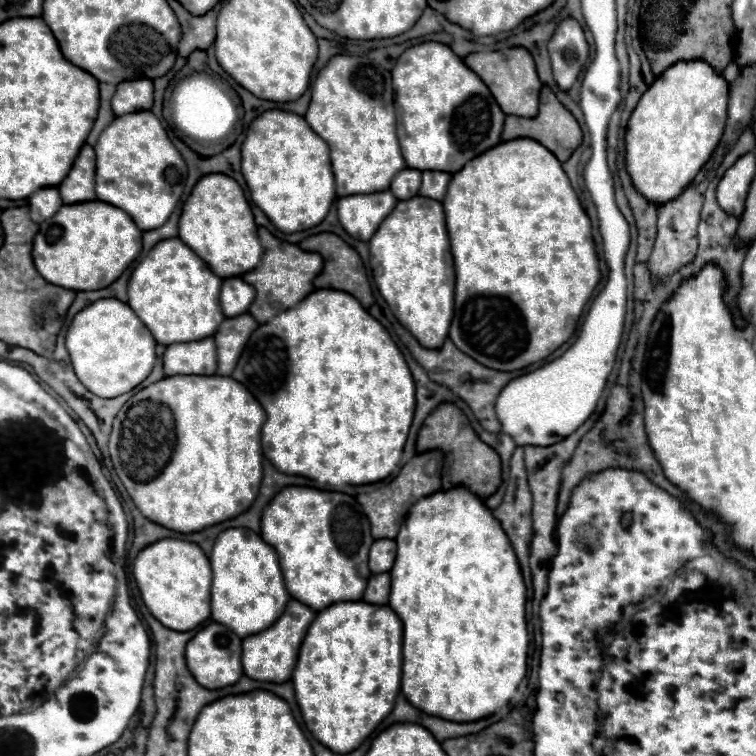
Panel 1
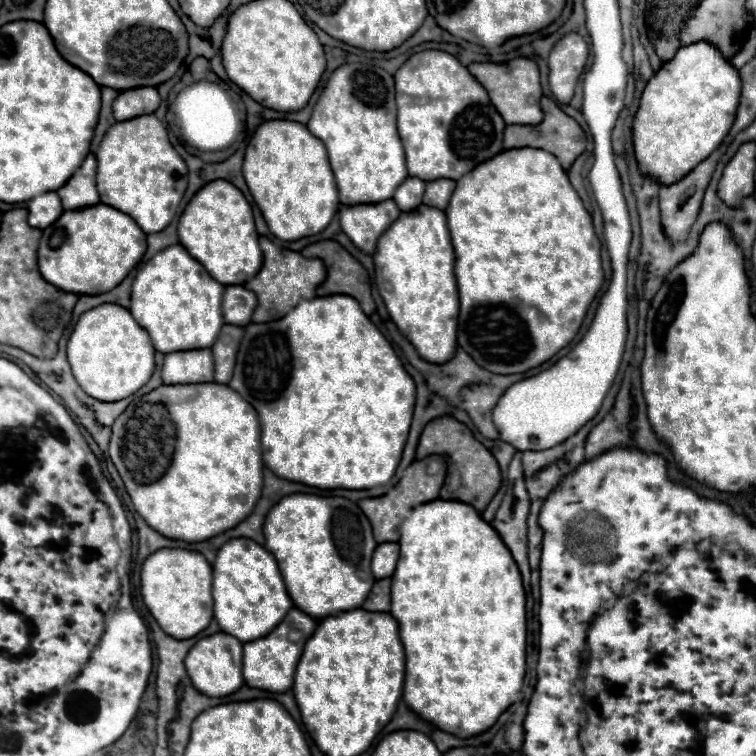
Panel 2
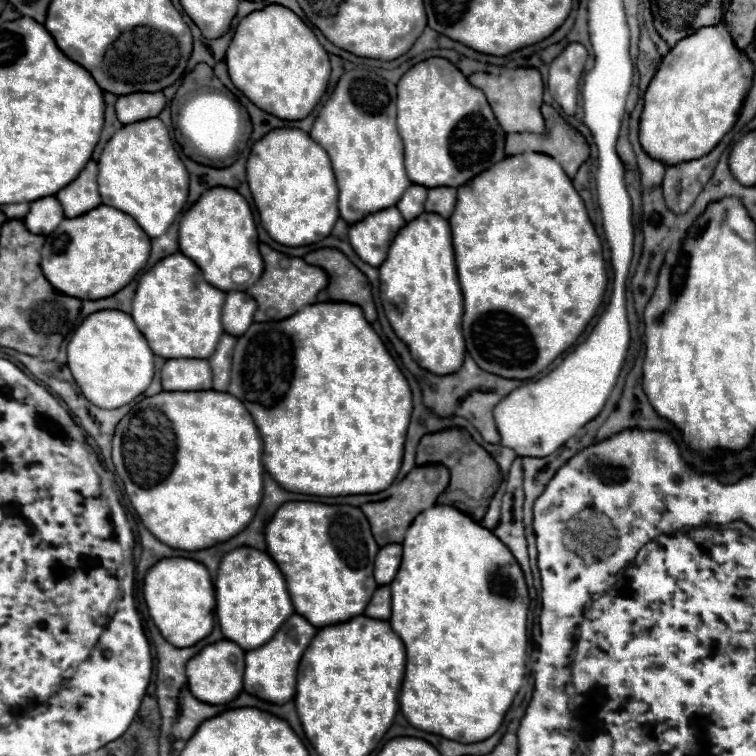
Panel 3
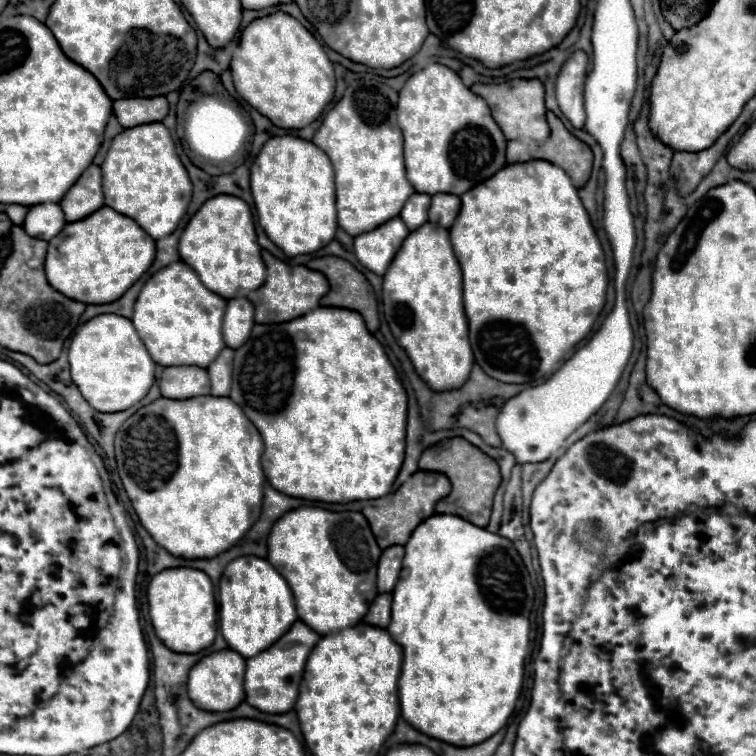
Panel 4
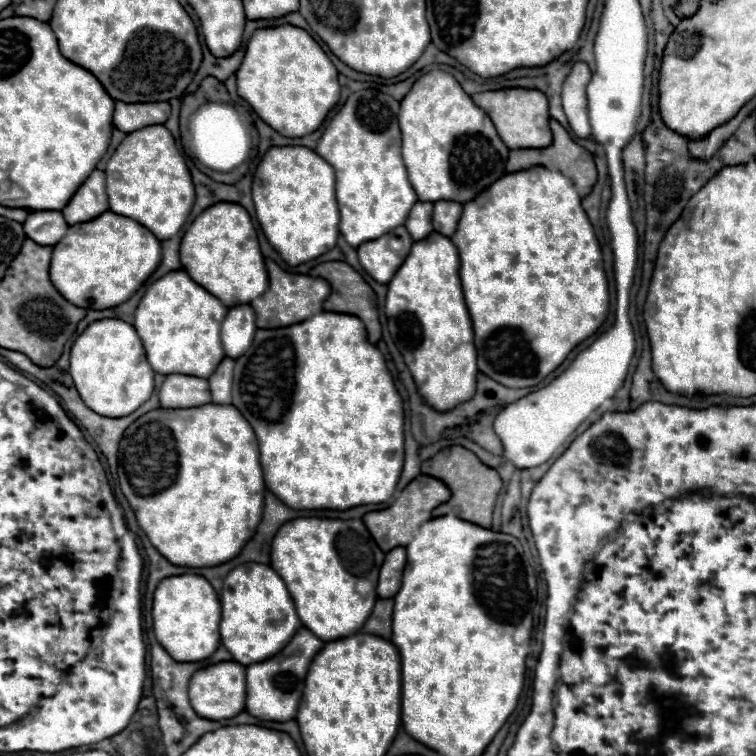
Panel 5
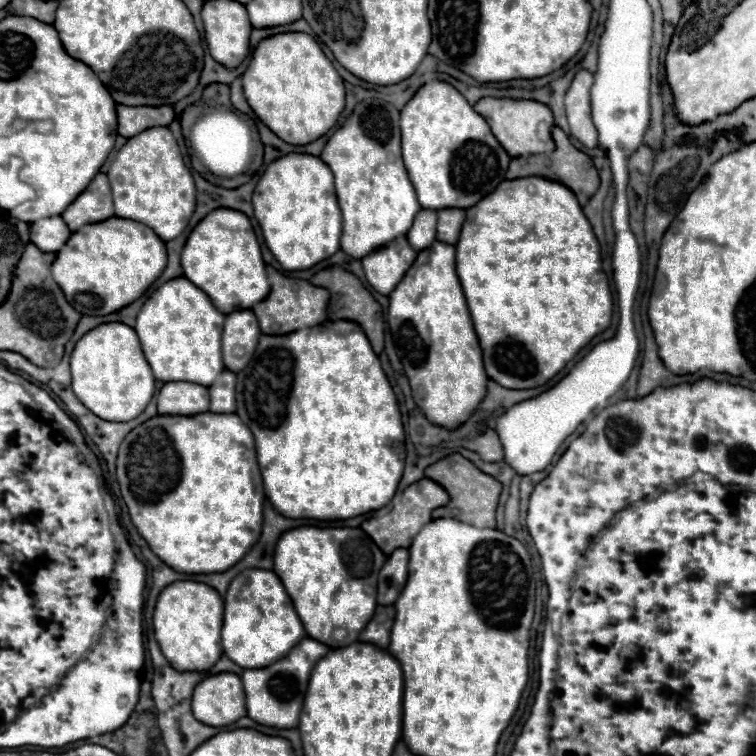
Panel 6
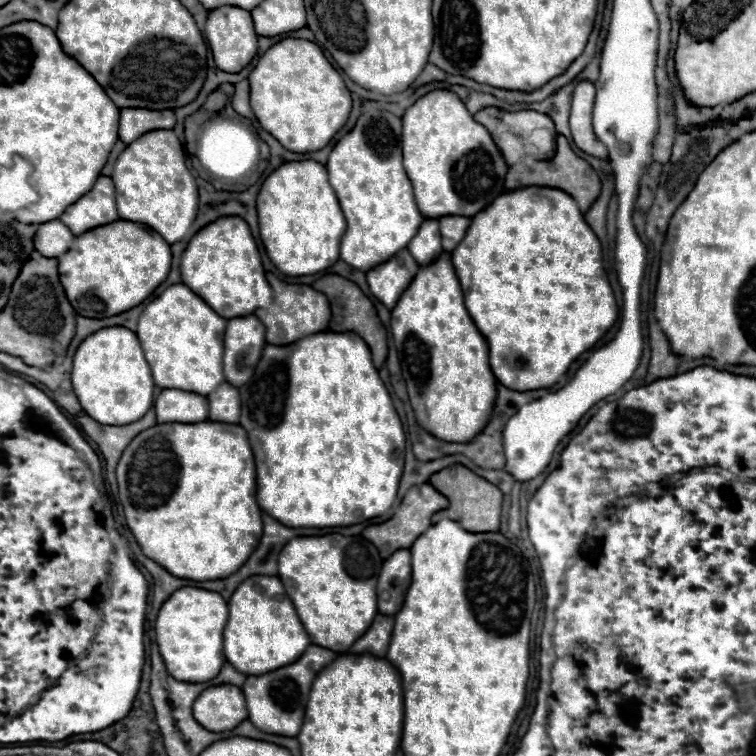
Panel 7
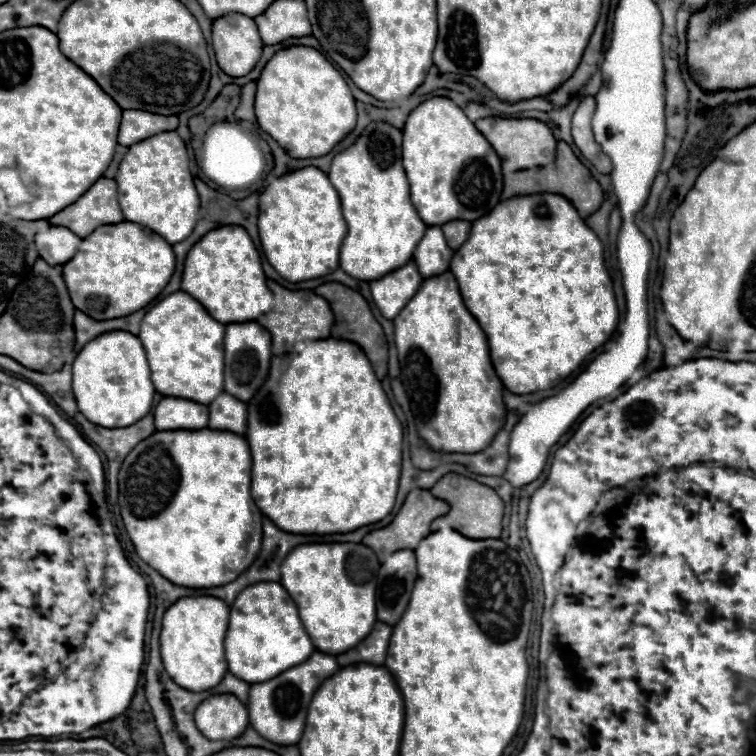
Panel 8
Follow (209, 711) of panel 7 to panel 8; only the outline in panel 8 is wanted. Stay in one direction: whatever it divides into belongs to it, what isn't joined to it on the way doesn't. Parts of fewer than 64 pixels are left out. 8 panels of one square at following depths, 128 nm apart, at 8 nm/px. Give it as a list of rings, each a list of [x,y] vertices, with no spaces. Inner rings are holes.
[[[214,694],[194,710],[198,730],[210,740],[238,738],[248,728],[248,708],[234,694]]]

